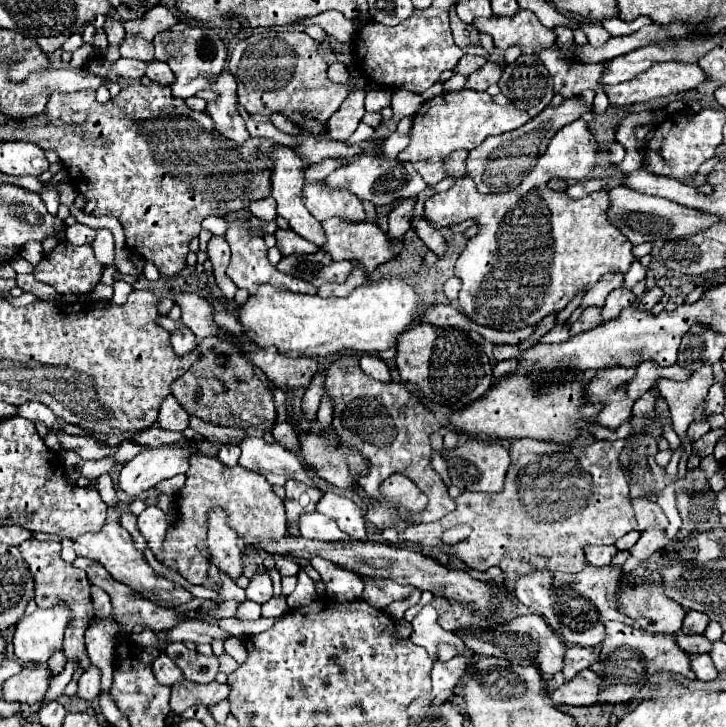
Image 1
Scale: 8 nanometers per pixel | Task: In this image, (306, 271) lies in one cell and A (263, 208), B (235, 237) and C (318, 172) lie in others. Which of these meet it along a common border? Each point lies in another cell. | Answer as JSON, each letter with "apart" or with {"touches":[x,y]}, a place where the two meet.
{"A":"apart","B":{"touches":[296,277]},"C":"apart"}

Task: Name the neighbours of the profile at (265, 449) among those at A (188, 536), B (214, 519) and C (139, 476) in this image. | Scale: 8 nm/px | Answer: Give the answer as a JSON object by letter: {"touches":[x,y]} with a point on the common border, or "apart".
{"A":{"touches":[258,472]},"B":"apart","C":"apart"}

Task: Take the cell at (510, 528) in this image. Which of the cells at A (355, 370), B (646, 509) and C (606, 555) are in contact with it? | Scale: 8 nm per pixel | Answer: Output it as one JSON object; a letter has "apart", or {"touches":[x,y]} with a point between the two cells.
{"A":{"touches":[437,519]},"B":{"touches":[634,513]},"C":{"touches":[593,544]}}

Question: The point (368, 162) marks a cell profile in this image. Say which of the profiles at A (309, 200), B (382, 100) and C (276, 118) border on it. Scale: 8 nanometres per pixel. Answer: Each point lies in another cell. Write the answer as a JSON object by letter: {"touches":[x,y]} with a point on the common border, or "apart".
{"A":{"touches":[342,187]},"B":"apart","C":"apart"}

